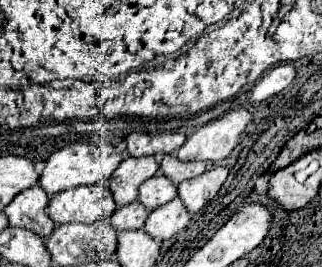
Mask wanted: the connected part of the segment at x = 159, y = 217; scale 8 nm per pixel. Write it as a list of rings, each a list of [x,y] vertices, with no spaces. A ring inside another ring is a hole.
[[[175,197],[173,201],[153,209],[145,221],[145,231],[155,239],[155,241],[163,241],[173,237],[179,229],[183,229],[189,223],[191,215],[185,209],[183,201],[179,197]]]

